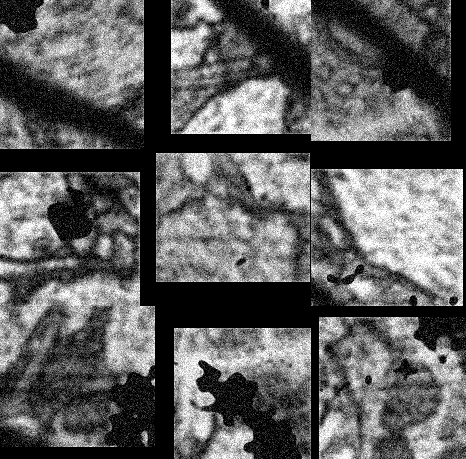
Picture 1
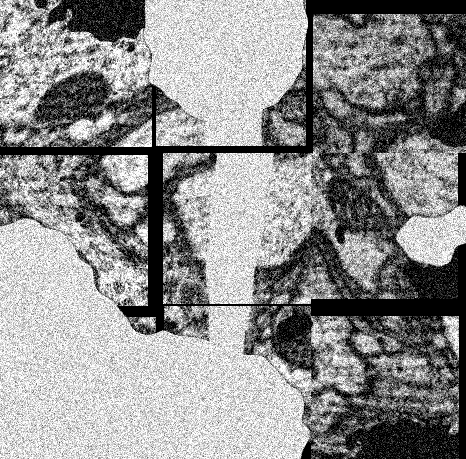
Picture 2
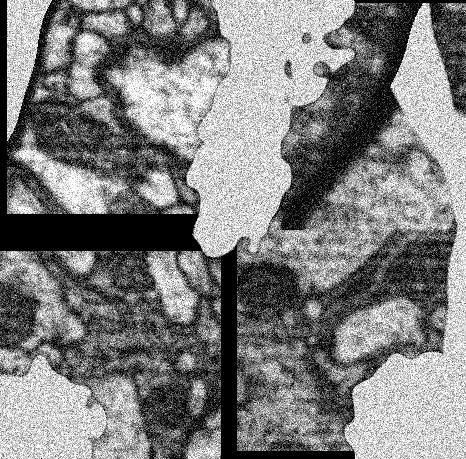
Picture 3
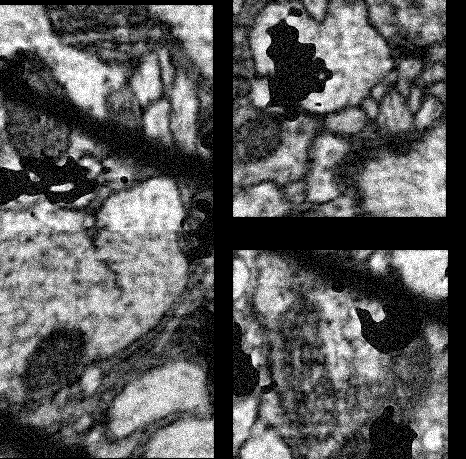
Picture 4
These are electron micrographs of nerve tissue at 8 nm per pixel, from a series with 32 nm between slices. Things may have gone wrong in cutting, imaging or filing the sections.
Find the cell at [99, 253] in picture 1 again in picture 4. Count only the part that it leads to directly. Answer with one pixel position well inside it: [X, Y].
[415, 100]

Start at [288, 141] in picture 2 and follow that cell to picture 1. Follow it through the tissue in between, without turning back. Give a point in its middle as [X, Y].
[92, 425]

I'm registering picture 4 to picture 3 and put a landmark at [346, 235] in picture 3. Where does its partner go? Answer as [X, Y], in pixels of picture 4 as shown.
[140, 296]

